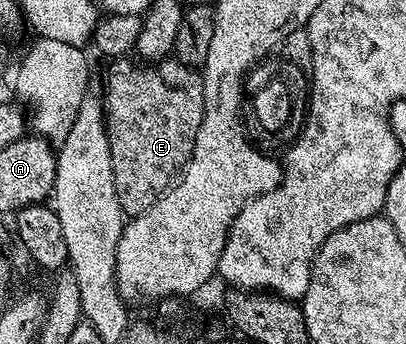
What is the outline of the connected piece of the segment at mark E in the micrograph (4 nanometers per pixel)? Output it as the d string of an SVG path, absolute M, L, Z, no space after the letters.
M121 57L108 71L108 92L102 98L106 104L110 158L113 162L114 187L125 216L141 215L150 209L160 196L181 174L192 156L196 134L204 116L204 76L197 68L188 67L169 57L145 65L131 63L131 58Z

